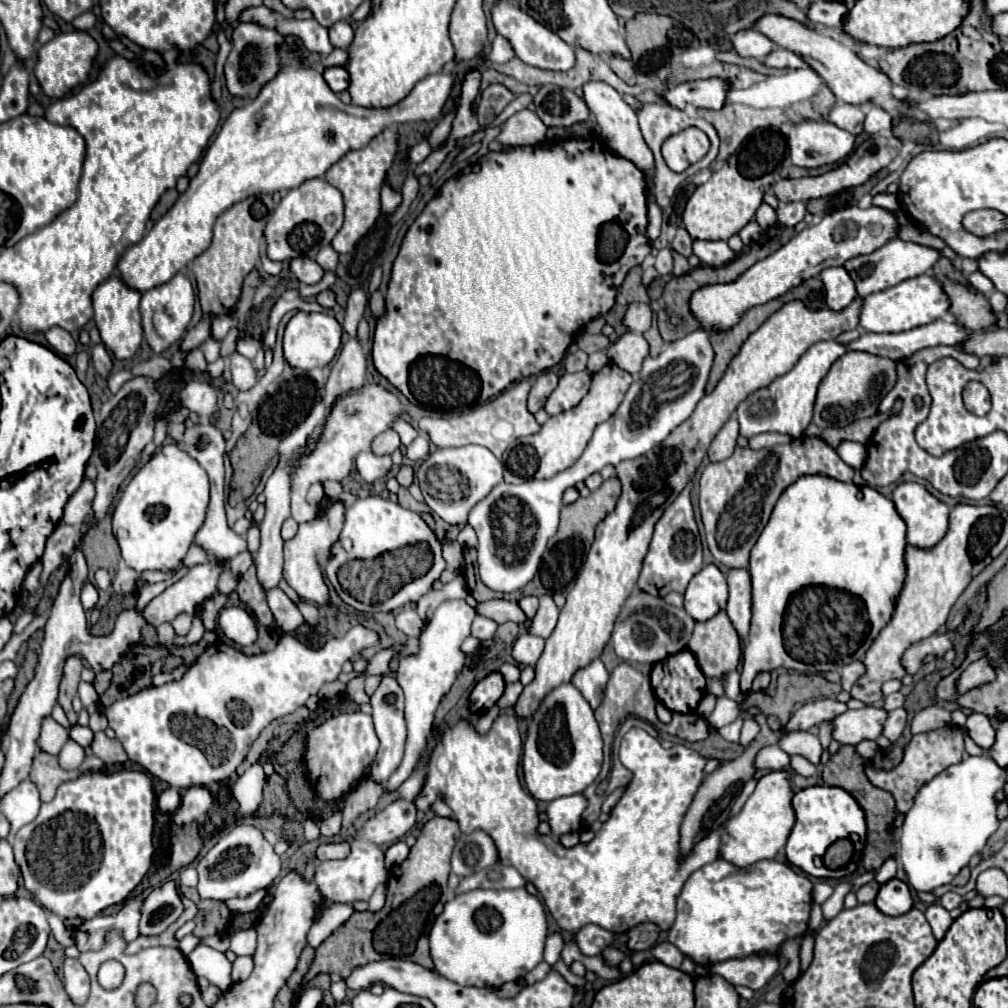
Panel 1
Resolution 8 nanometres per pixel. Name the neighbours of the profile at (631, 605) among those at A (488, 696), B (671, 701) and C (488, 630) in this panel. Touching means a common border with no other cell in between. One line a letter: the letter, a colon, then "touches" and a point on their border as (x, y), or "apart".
A: apart
B: touches (667, 656)
C: apart

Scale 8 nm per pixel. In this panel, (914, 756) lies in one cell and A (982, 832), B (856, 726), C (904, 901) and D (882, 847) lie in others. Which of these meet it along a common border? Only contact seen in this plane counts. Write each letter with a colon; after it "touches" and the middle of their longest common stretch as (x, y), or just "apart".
A: touches (929, 781)
B: apart
C: apart
D: touches (881, 789)

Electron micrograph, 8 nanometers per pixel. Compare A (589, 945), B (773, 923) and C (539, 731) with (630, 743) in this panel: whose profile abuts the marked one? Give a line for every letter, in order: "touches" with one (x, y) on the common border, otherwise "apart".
A: touches (601, 927)
B: touches (681, 890)
C: touches (520, 755)

